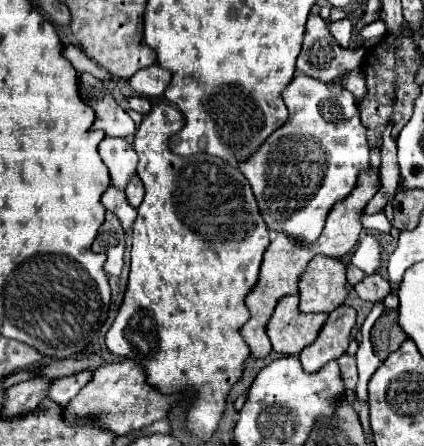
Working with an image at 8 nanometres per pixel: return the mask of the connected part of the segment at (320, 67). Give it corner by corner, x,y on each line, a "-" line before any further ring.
308,16
306,32
304,32
304,44
302,44
302,52
298,56
296,68
302,74
306,74
310,78
316,78
320,82
338,82
348,72
352,72
352,70
356,70
364,64
364,54
366,54
364,48
362,50
352,50
352,48
338,46
338,42
334,40
334,36
328,30
328,24
320,16

